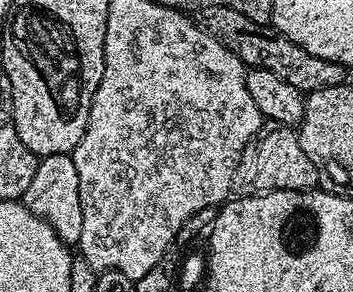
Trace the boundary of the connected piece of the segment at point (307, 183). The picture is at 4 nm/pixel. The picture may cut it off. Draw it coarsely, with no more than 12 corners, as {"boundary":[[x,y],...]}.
{"boundary":[[267,122],[231,188],[314,190],[313,160],[290,126]]}

